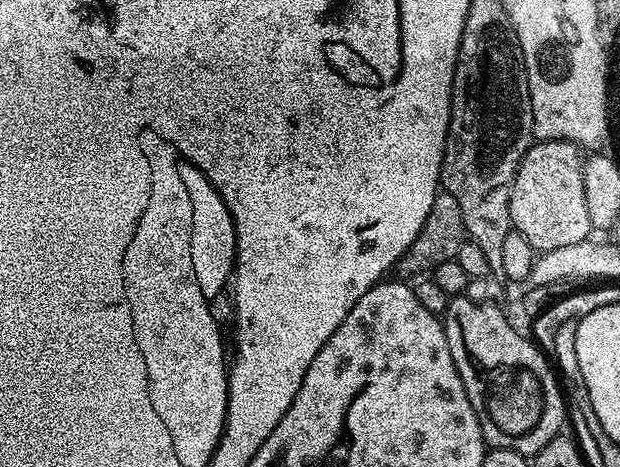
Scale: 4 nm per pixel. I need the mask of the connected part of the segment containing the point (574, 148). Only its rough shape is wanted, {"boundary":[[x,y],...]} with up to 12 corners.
{"boundary":[[538,140],[510,191],[535,253],[591,235],[583,149]]}

